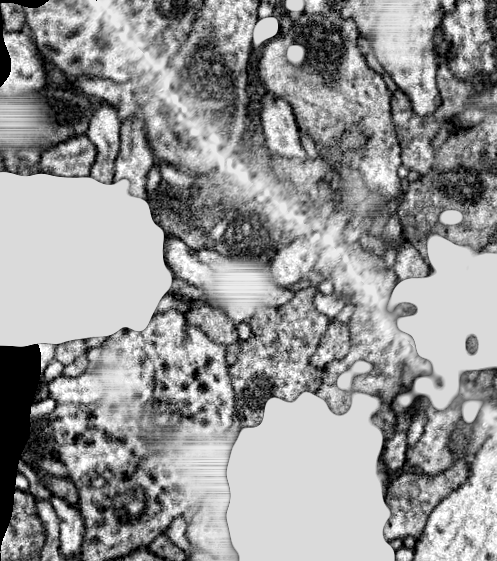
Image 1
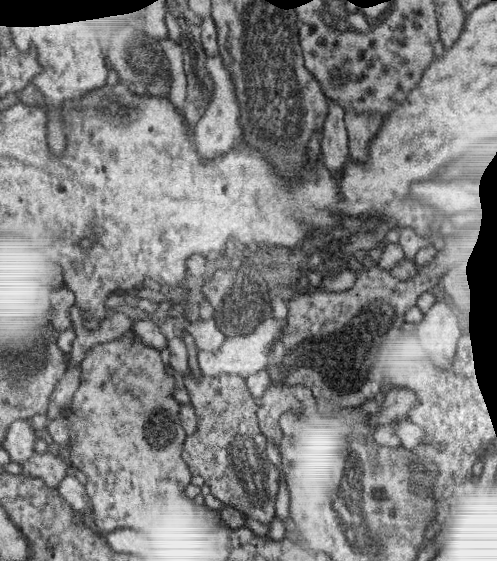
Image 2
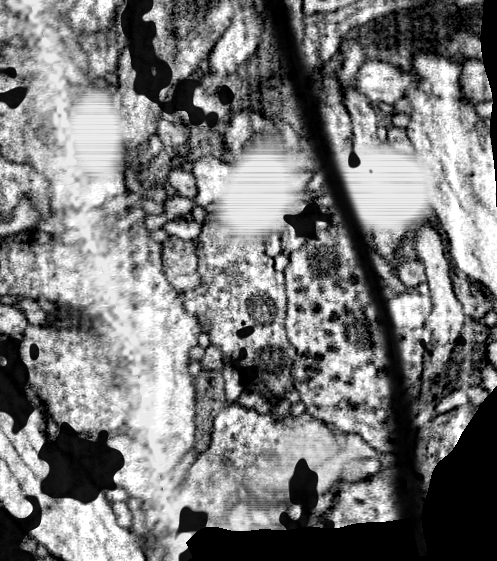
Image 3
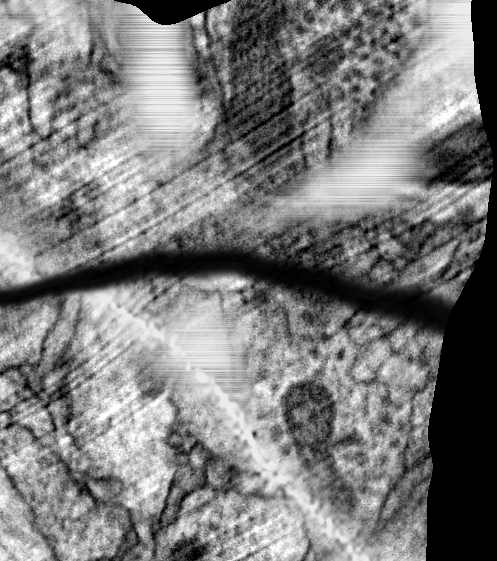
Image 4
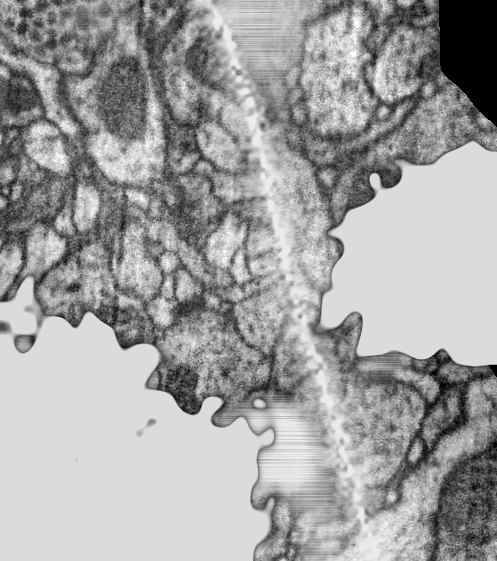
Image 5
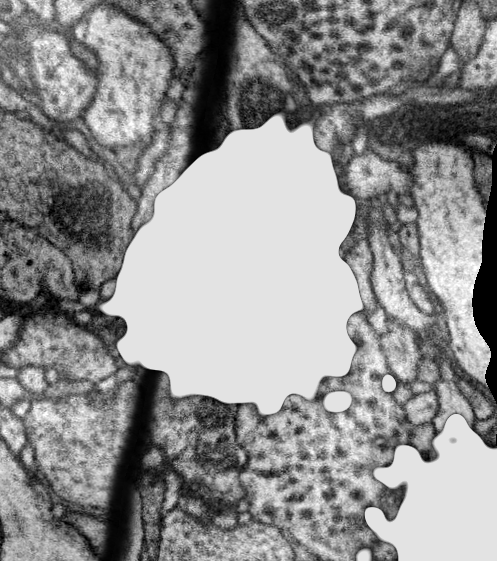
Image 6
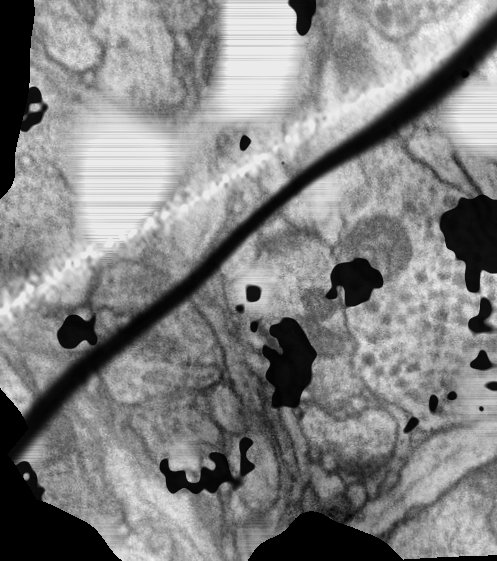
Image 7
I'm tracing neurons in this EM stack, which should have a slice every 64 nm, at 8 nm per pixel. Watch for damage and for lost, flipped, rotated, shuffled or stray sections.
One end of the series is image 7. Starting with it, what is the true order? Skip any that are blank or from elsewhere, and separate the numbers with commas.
7, 5, 6, 3, 1, 4, 2

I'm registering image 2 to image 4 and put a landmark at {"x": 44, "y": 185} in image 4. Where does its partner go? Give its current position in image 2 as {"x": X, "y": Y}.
{"x": 64, "y": 206}

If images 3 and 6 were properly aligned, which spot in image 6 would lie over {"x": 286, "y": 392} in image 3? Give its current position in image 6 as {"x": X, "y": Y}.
{"x": 236, "y": 495}

